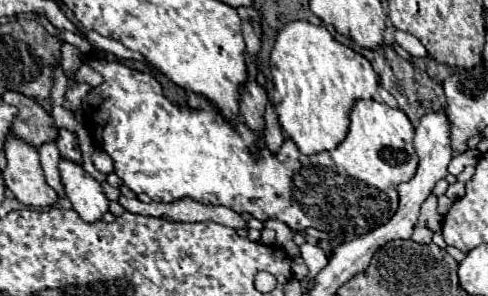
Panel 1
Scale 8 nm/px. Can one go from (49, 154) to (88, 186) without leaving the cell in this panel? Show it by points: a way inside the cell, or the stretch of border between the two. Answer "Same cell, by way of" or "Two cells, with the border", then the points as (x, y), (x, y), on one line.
Two cells, with the border (61, 158), (59, 160), (58, 169), (60, 172), (62, 185), (64, 186), (64, 193), (67, 197), (66, 202)

